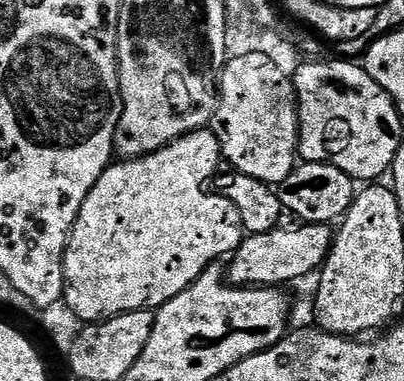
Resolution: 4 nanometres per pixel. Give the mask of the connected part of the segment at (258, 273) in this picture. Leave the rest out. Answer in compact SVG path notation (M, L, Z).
M303 223L296 226L297 229L287 229L278 227L271 232L248 234L240 247L232 254L227 265L227 279L232 285L238 287L283 287L285 283L301 279L313 272L318 272L324 265L329 255L330 247L333 245L335 236L334 228L328 224L308 224Z

